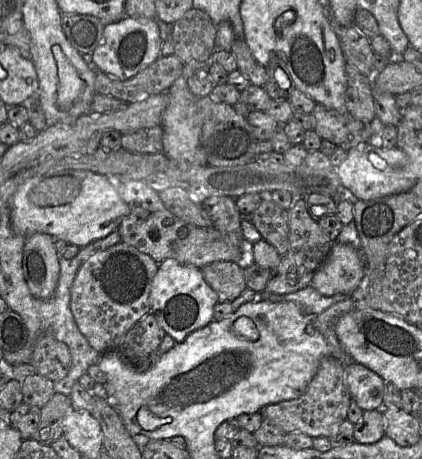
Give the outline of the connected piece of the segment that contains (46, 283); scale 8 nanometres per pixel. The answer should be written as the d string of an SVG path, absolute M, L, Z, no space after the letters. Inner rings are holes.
M37 232L26 238L23 274L35 298L45 300L54 294L60 274L59 258L52 236Z

